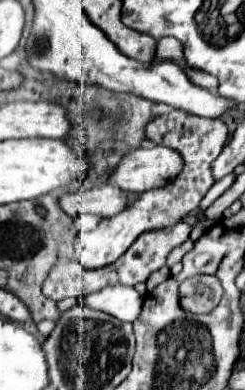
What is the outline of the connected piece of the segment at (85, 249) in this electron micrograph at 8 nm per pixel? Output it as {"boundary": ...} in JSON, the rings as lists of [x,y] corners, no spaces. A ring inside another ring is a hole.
{"boundary":[[[169,112],[169,114],[157,116],[145,132],[147,132],[147,138],[153,140],[155,144],[177,150],[185,160],[183,170],[165,188],[147,190],[137,202],[133,202],[129,208],[125,208],[117,216],[103,218],[95,230],[81,232],[77,236],[75,260],[85,270],[97,270],[107,264],[113,264],[121,254],[125,254],[125,250],[137,240],[137,236],[147,230],[173,226],[191,210],[195,210],[199,202],[203,200],[203,196],[207,194],[207,190],[215,184],[209,166],[211,166],[211,160],[215,160],[221,154],[221,148],[227,142],[227,134],[229,134],[227,126],[221,120],[207,120],[207,118],[185,114],[185,112]]]}

